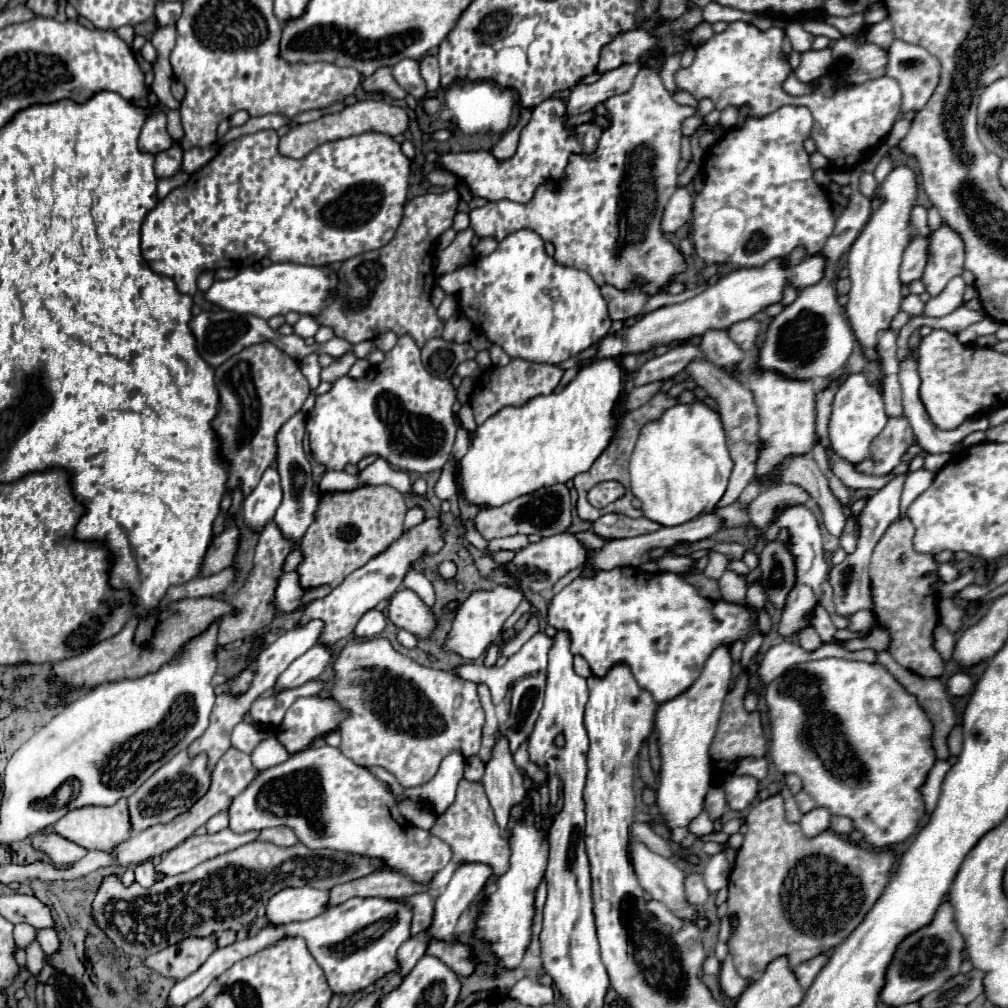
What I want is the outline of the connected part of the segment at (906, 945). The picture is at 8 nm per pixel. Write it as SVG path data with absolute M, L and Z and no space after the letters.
M944 898L932 922L908 934L908 938L904 938L896 948L892 962L888 964L886 970L880 1002L884 1002L886 1006L902 1006L908 1002L916 1002L926 994L938 990L948 978L960 972L960 964L964 958L962 950L964 950L964 938L960 938L960 932L952 922L952 904L948 902L948 898Z

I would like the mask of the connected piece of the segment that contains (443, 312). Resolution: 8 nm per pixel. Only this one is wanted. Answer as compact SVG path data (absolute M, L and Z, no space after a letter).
M448 294L444 300L442 300L442 304L440 304L440 308L438 308L438 316L446 322L450 316L454 316L458 312L458 296L452 296L452 294Z

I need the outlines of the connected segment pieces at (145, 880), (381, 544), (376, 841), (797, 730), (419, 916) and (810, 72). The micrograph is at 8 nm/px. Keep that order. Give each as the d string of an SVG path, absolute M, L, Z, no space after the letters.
M146 860L146 862L140 862L136 868L136 880L142 884L142 886L152 886L156 880L158 880L158 874L156 874L156 868L154 868L154 862L152 860Z
M362 486L352 492L332 492L332 494L322 494L316 522L308 528L304 540L302 540L302 550L304 550L304 562L298 568L300 574L300 584L304 588L314 588L314 586L338 586L350 572L356 568L364 566L370 558L376 554L384 552L402 532L404 532L404 514L406 514L406 502L404 496L394 490L392 486Z
M328 744L306 748L298 754L292 754L286 762L258 774L254 782L232 800L228 818L230 830L238 834L248 830L264 830L270 826L290 826L296 832L298 840L308 848L332 848L372 858L380 856L392 870L408 874L416 882L428 882L452 860L452 848L444 840L412 824L408 828L408 822L398 810L394 794L384 786L382 780L378 780L368 768L358 766L350 758L340 754L340 748Z
M824 658L824 660L796 664L792 668L788 668L780 678L776 678L772 684L766 686L764 698L766 698L768 710L770 710L770 726L772 726L770 756L772 756L772 762L776 764L776 768L780 772L800 776L804 792L808 792L816 800L816 806L828 808L830 814L840 814L840 816L852 818L854 820L854 828L860 830L864 834L864 838L876 848L886 848L890 844L904 842L914 832L918 820L922 816L926 816L926 810L924 810L924 804L922 804L918 788L924 784L926 774L928 774L928 770L932 768L932 764L936 760L932 744L930 744L932 724L930 724L928 716L924 714L924 710L918 706L916 698L912 694L908 694L882 664L850 662L850 660L842 660L842 658Z
M416 894L404 900L406 904L412 906L414 910L414 920L412 920L412 936L428 930L428 926L432 926L432 914L434 914L434 900L430 898L430 894Z
M824 48L818 52L808 50L808 52L804 52L804 58L802 58L802 62L794 74L800 82L814 82L816 78L829 73L832 67L833 56L830 48Z

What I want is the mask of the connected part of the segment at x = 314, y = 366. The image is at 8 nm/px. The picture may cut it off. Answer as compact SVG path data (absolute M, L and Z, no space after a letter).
M316 352L308 354L308 356L300 362L300 366L302 366L304 376L306 376L306 378L308 378L308 382L310 382L310 388L314 390L314 388L320 384L320 370L322 370L318 360L318 354L316 354Z

